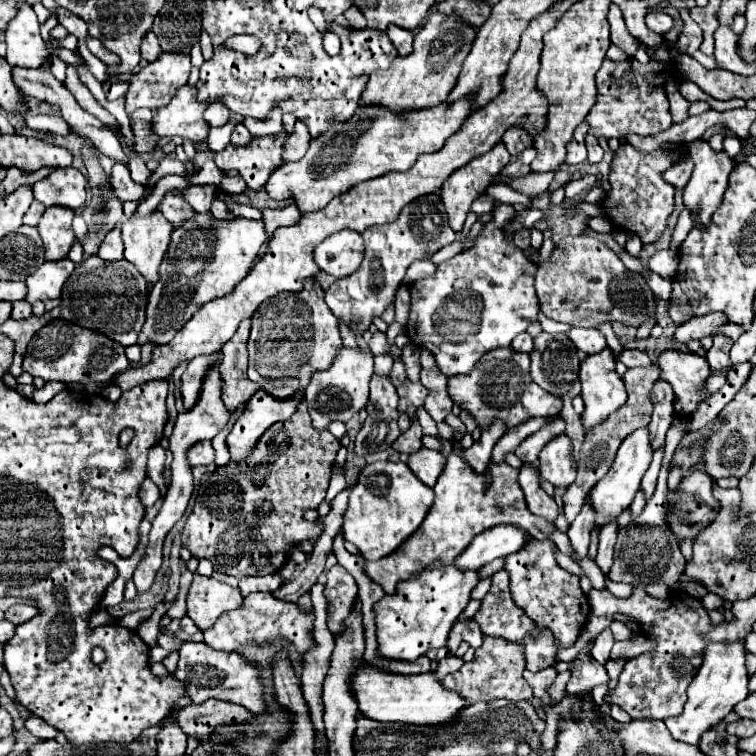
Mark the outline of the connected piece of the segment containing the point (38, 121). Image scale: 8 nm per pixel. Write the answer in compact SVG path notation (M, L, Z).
M46 114L27 116L25 118L25 124L30 129L43 132L50 131L58 135L67 135L70 133L67 122L59 116L49 116Z

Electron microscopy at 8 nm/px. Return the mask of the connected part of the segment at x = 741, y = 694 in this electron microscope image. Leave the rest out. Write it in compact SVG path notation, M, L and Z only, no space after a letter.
M743 643L709 645L709 649L705 649L703 665L697 677L687 687L689 699L685 703L683 715L665 719L665 725L671 731L673 739L689 743L689 745L699 745L701 735L709 731L711 727L715 727L717 723L721 723L733 711L733 707L747 697L747 681L749 681L749 675L745 669L745 645Z

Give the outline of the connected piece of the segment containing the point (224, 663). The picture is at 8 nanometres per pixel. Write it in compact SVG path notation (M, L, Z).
M185 643L179 651L179 663L177 663L175 673L177 673L175 677L187 685L187 693L193 699L193 703L203 703L207 699L219 699L219 701L243 705L251 713L261 715L265 711L263 691L261 691L261 683L257 677L259 671L255 665L247 663L237 653L215 651L207 647L205 643Z

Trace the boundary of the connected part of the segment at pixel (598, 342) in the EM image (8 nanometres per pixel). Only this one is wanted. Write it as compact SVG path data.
M571 327L567 331L567 337L573 341L577 351L581 353L599 353L605 347L605 337L599 329L581 329L581 327Z

